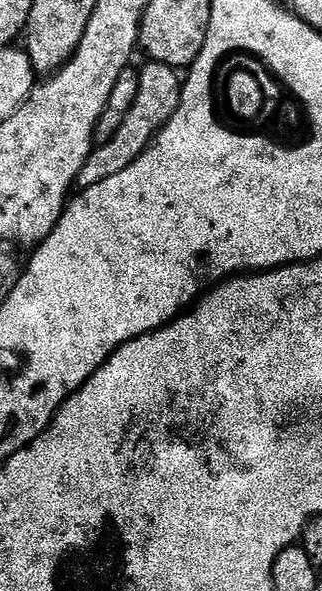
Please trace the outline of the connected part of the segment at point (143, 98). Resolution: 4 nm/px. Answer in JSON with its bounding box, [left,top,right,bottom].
[77,62,183,189]

